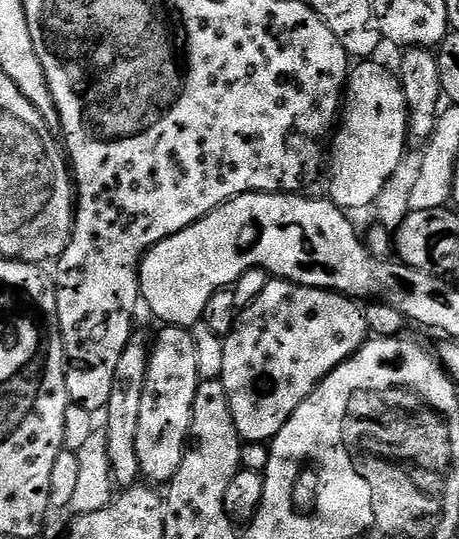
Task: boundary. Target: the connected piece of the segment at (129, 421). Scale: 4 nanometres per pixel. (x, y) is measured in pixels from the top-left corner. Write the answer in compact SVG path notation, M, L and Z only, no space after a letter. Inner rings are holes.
M142 329L135 330L130 336L124 353L120 353L120 362L116 365L116 378L112 380L112 393L108 396L108 405L104 412L106 418L107 451L113 482L122 489L135 486L141 471L136 453L137 426L140 421L140 401L144 398L144 381L148 377L148 361L152 346L151 336Z

